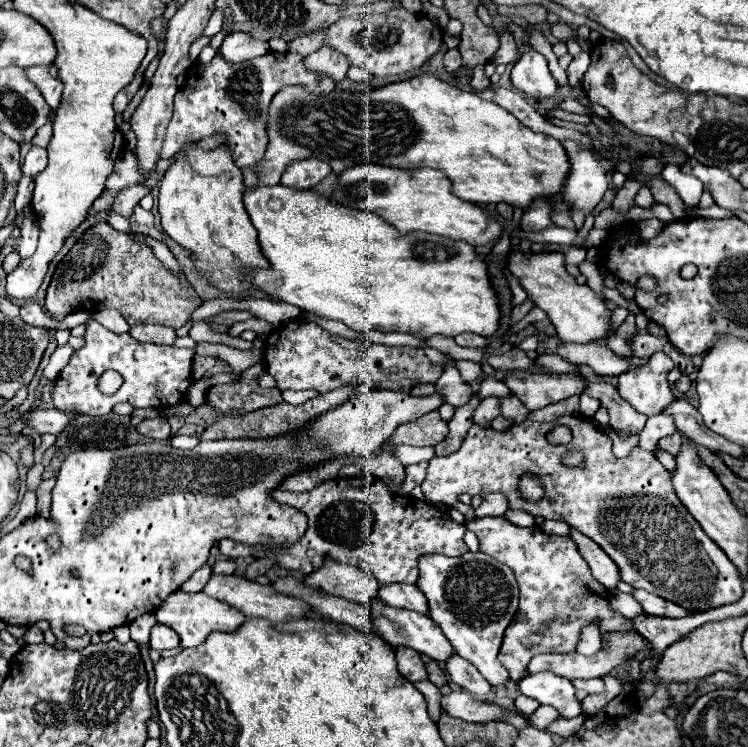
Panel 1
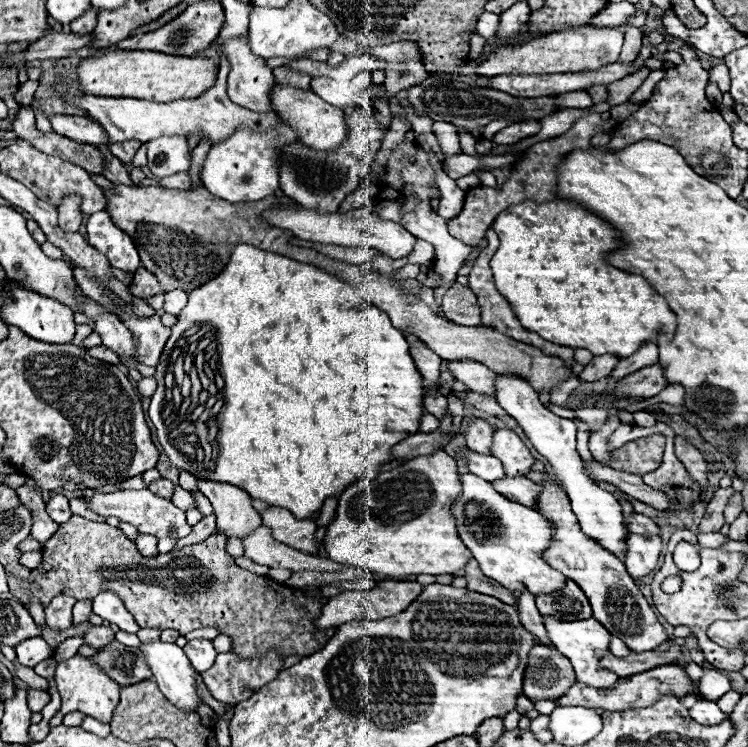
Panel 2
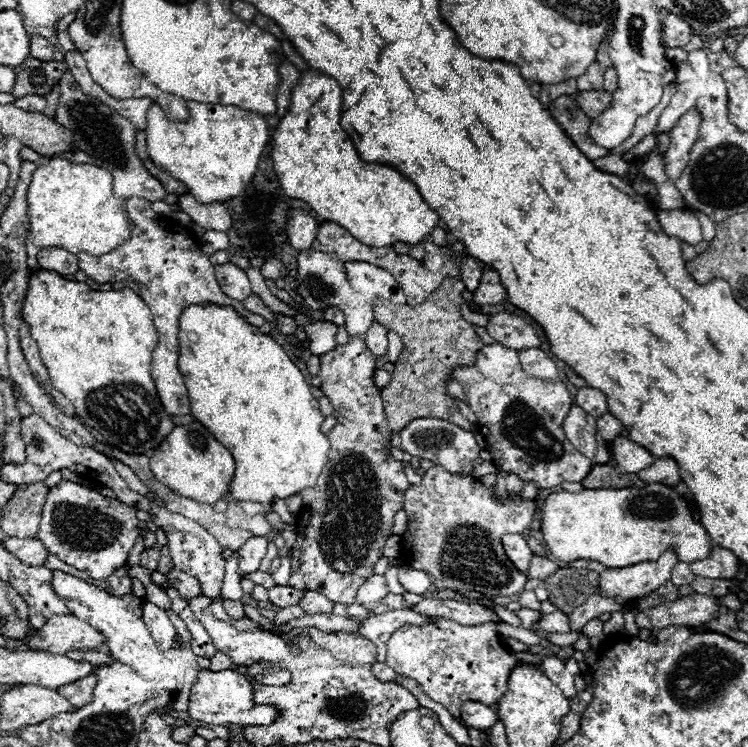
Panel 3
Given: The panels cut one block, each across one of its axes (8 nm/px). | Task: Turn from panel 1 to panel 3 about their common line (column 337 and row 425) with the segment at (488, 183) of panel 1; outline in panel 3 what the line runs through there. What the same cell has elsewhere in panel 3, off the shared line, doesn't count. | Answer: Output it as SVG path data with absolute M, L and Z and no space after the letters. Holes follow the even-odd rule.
M36 268L28 276L28 292L22 306L22 320L36 340L40 358L48 368L52 386L64 394L78 410L78 416L122 452L146 454L172 432L172 418L164 412L154 380L150 376L152 352L158 344L158 332L152 324L150 308L130 288L98 292L84 282L64 280L58 272Z

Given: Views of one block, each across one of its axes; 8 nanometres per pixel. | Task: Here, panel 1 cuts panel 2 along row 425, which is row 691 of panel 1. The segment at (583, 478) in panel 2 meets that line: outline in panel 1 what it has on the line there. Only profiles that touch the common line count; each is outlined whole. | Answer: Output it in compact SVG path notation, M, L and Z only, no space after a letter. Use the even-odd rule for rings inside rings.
M552 672L528 674L524 676L524 680L518 682L518 688L520 688L520 694L534 698L540 704L554 706L566 720L582 714L580 702L574 698L576 690L568 678L556 676Z

